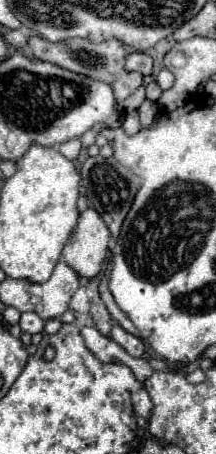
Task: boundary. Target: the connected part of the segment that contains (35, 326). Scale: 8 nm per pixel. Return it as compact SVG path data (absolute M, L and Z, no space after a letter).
M21 313L21 319L19 319L19 327L21 327L21 331L25 331L25 333L41 333L43 331L43 321L41 321L41 317L37 315L37 313Z

